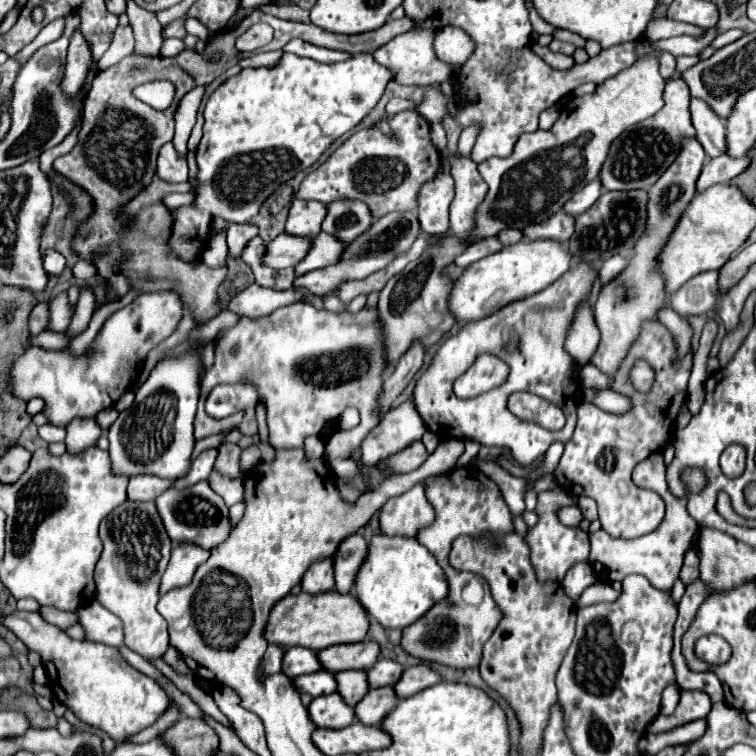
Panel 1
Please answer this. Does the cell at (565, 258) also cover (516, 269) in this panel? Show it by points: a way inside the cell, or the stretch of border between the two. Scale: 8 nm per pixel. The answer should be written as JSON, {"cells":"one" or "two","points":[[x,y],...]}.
{"cells":"one","points":[[540,272]]}

